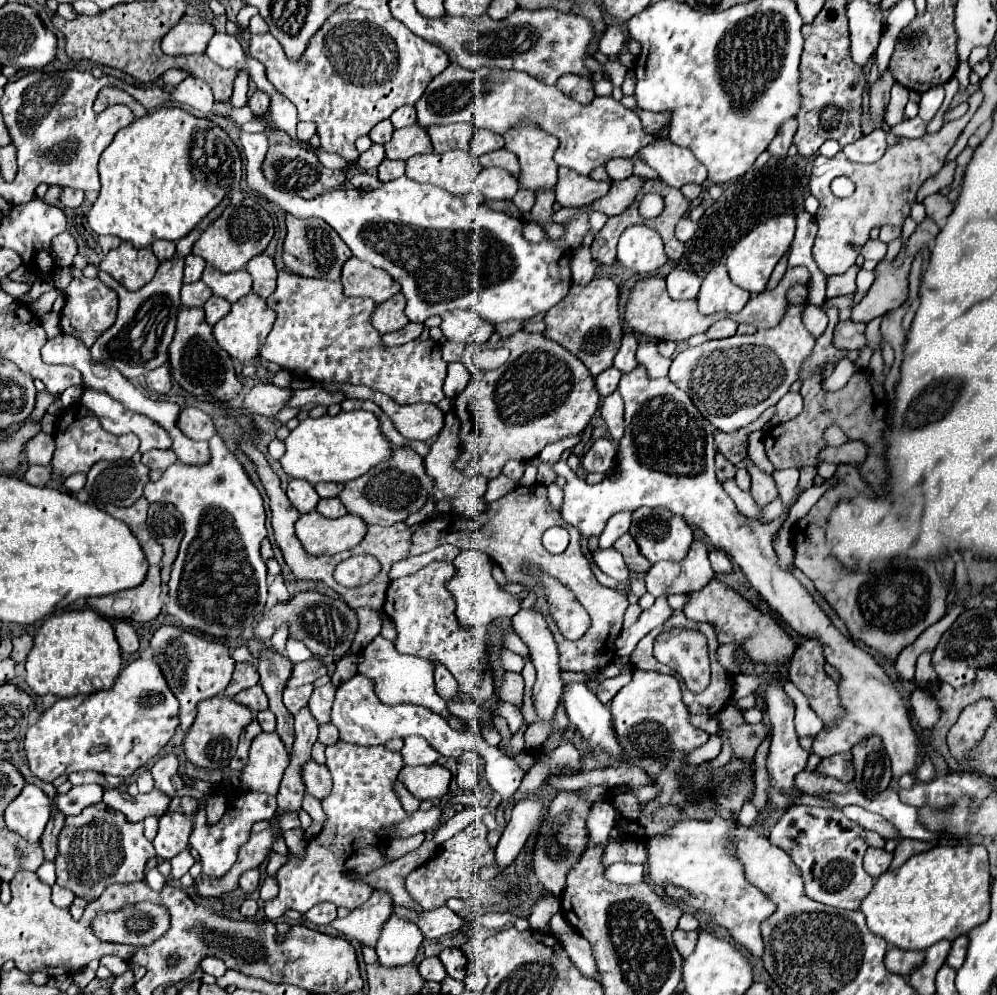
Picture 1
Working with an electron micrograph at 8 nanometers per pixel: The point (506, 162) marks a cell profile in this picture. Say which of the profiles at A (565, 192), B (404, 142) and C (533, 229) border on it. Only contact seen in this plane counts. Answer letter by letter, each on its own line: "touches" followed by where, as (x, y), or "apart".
A: apart
B: apart
C: apart

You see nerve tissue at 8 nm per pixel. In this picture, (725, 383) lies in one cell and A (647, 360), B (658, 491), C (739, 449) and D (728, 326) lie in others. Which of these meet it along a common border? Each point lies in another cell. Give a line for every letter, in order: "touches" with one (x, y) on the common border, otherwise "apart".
A: touches (669, 368)
B: touches (692, 402)
C: touches (737, 429)
D: touches (722, 338)

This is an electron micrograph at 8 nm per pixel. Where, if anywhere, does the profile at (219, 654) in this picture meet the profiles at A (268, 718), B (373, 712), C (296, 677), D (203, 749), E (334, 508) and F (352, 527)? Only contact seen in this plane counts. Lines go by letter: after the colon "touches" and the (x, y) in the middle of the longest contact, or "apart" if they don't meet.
A: apart
B: apart
C: apart
D: touches (196, 709)
E: apart
F: apart

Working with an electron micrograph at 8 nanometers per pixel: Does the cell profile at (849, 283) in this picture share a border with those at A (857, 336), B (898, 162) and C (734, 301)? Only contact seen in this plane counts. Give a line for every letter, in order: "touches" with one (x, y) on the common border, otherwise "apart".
A: apart
B: touches (840, 273)
C: apart

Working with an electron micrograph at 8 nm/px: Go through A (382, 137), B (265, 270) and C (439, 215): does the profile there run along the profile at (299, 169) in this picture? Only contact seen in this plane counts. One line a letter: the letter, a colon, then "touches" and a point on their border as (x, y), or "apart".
A: apart
B: apart
C: touches (285, 190)

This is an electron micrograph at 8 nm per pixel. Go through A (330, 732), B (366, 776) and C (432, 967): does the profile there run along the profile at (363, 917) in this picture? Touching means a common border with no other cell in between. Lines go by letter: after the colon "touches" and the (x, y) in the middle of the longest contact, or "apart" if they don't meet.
A: apart
B: touches (364, 901)
C: apart

